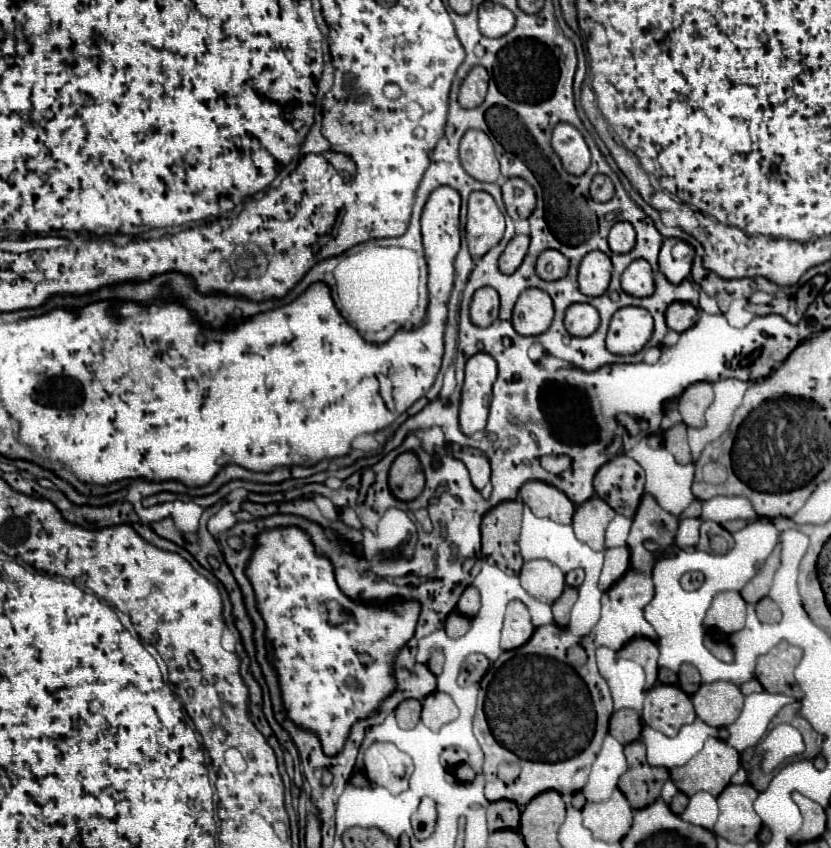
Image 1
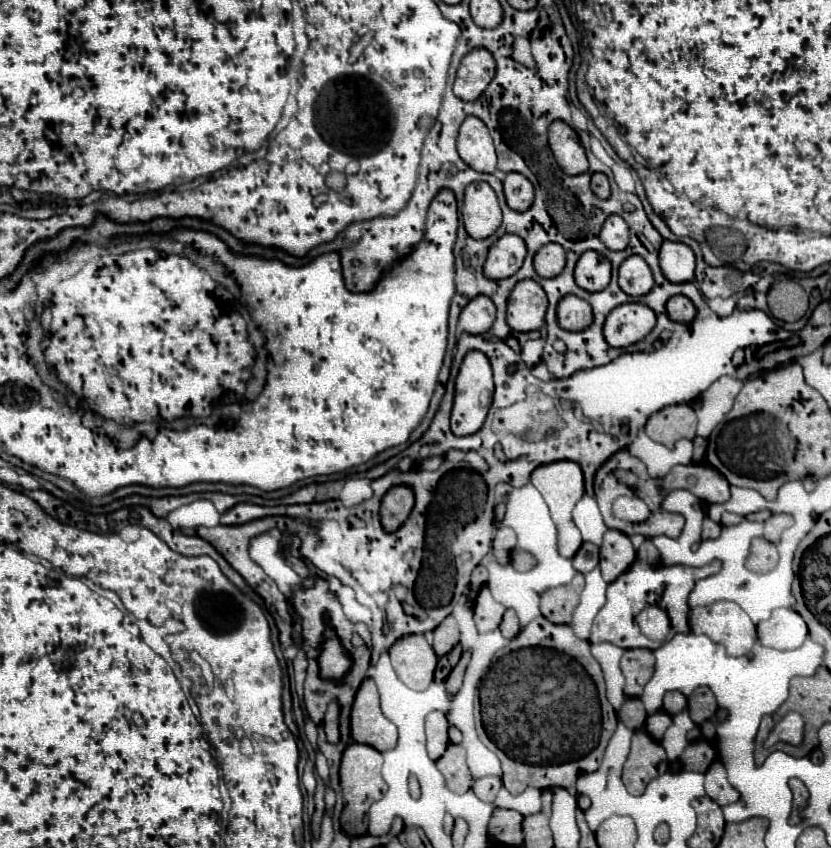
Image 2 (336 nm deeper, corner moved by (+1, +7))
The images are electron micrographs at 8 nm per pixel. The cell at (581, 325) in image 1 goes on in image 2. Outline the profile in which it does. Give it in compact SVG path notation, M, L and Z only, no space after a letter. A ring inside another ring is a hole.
M565 295L557 305L557 323L565 331L583 331L593 323L591 305L577 295Z

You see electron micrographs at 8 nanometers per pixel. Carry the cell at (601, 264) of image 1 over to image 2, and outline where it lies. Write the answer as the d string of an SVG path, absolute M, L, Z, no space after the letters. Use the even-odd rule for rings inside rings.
M585 251L575 265L575 283L585 291L603 291L611 281L611 263L597 251Z

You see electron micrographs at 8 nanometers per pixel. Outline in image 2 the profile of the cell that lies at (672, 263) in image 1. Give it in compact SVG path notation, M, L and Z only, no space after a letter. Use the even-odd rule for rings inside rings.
M665 241L659 251L659 263L671 283L691 281L695 275L695 253L685 243Z

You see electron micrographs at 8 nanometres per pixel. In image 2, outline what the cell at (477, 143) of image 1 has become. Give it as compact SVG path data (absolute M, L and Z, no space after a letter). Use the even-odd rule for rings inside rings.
M467 117L459 129L457 151L461 159L475 171L493 173L497 169L497 157L493 139L485 123L477 117Z

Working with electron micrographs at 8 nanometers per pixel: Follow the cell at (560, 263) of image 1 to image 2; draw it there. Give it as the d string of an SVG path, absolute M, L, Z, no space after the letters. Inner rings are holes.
M557 243L543 245L535 255L535 271L539 277L557 277L565 267L565 249Z

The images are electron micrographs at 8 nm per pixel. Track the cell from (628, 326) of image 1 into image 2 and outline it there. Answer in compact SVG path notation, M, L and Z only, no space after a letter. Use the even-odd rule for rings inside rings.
M625 303L615 307L603 325L605 341L611 347L627 347L651 333L655 327L655 313L643 303Z

